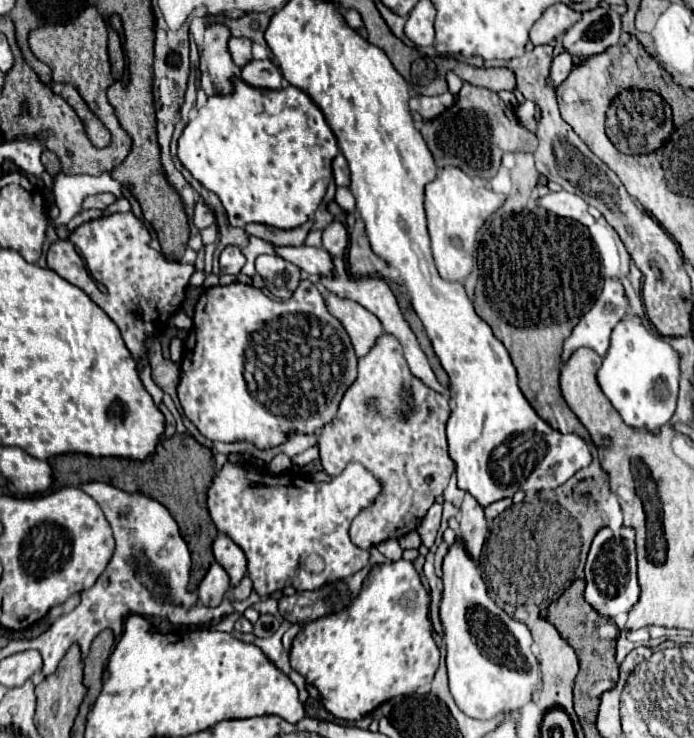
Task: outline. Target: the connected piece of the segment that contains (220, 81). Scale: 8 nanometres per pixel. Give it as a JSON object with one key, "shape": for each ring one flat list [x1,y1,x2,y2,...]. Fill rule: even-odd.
{"shape":[[210,25,204,35,204,47,200,55,202,89,206,95,232,93,232,79,240,77,240,69,232,63,226,43,230,33,224,25]]}

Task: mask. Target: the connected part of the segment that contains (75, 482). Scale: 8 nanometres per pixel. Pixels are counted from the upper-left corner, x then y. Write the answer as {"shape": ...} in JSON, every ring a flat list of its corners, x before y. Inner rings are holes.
{"shape":[[174,435,172,439,160,441,156,447,158,453,150,455,148,461,130,461,130,459,116,459,116,457,90,457,90,455,56,455,48,463,54,477,54,487,78,487,82,483,90,481,104,481,108,485,116,485,118,489,126,493,144,493,156,501,160,501,174,517,174,521,180,527,180,535,184,537,190,555,192,555,192,583,188,585,190,591,196,591,200,581,204,579,208,567,212,565,212,541,216,539,218,531,214,521,210,519,208,507,206,507,206,493,212,485,214,477,214,457,212,451,202,447,196,439,190,435],[180,441,186,441,186,447,180,445]]}

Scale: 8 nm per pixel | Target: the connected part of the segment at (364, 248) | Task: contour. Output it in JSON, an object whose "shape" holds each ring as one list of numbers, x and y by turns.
{"shape":[[356,219,356,225,350,233,348,265,350,265,350,273,354,275,374,275,386,267,386,263,372,253,368,237,364,233,364,223,360,219]]}

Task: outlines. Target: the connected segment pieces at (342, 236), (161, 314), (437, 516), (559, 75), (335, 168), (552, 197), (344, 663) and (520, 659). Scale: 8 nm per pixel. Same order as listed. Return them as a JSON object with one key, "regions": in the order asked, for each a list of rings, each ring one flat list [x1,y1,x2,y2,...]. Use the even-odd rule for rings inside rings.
{"regions":[[[334,221,330,223,324,233,322,233,322,243,324,243,324,249,332,255,332,257,344,257,346,255,346,247,349,244,349,236,344,229,344,225,340,221]],[[114,213,80,225,70,235,70,241,58,241,46,255,52,271,88,293,88,297,118,325,124,343,136,361,146,359,146,337,160,333,164,325,168,325,170,315,180,309,188,279,194,273,194,265,168,261,160,251,148,247,148,243,150,233,134,213],[74,245,80,247,80,255],[96,283,102,283,106,293,102,293]],[[434,503,428,513,424,515,422,523,418,525,418,533,422,537,422,543,426,547,432,547,440,529,440,519,442,519,442,503]],[[562,51,558,57,554,57,554,63,552,63,550,79,552,79,554,91,560,87,560,81,564,81,564,77,568,77,570,71,572,71,572,57,566,51]],[[340,153,332,159,332,175,334,175,334,181,336,181,338,187,348,187,350,185,348,165,346,165,346,161,344,161,344,157]],[[558,191,558,193,548,193,546,197,540,199,540,205,560,217,568,217,574,221,580,221,582,225,592,225,594,217,586,209,586,201,574,193,568,191]],[[400,559,392,563,374,565,358,597,350,603,348,609,332,613,332,617,320,617,320,621,310,621,302,627,302,631,292,641,290,665,296,673,300,673,310,685,320,691,326,711,330,711,338,719,358,721,372,713,384,701,396,695,414,693,418,687,432,681,440,663,440,649,434,641,432,621,428,613,430,591,422,585,412,561],[404,593,414,593,414,601,408,607,398,605,398,599]],[[456,541,448,555,444,557,444,593,440,603,440,621,444,627,444,643,446,643,446,665,448,665,448,677,450,677,450,693,468,717,472,719,492,719,500,715,502,711,516,711,524,707,540,681,540,663,536,661,532,653,532,635,528,627,516,619,512,619,504,609,500,609,490,597,488,589,480,577,480,571,476,563,470,559,470,555,464,549,462,541]]]}

